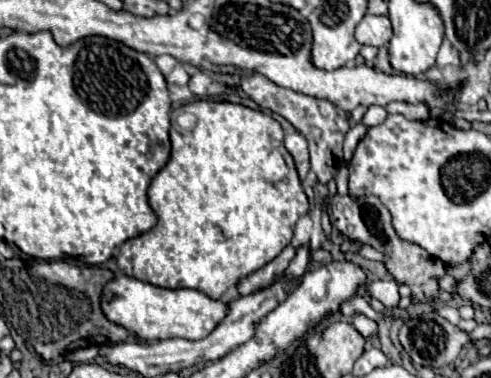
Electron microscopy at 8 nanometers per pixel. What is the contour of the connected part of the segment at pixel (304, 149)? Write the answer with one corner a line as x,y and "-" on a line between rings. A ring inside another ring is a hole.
300,132
286,134
286,138
284,138
284,146
286,146
286,150
292,154
292,158
294,158
294,162
296,162
300,180
304,180
306,174
308,174
308,170
310,170
308,142
304,140
304,134
300,134

